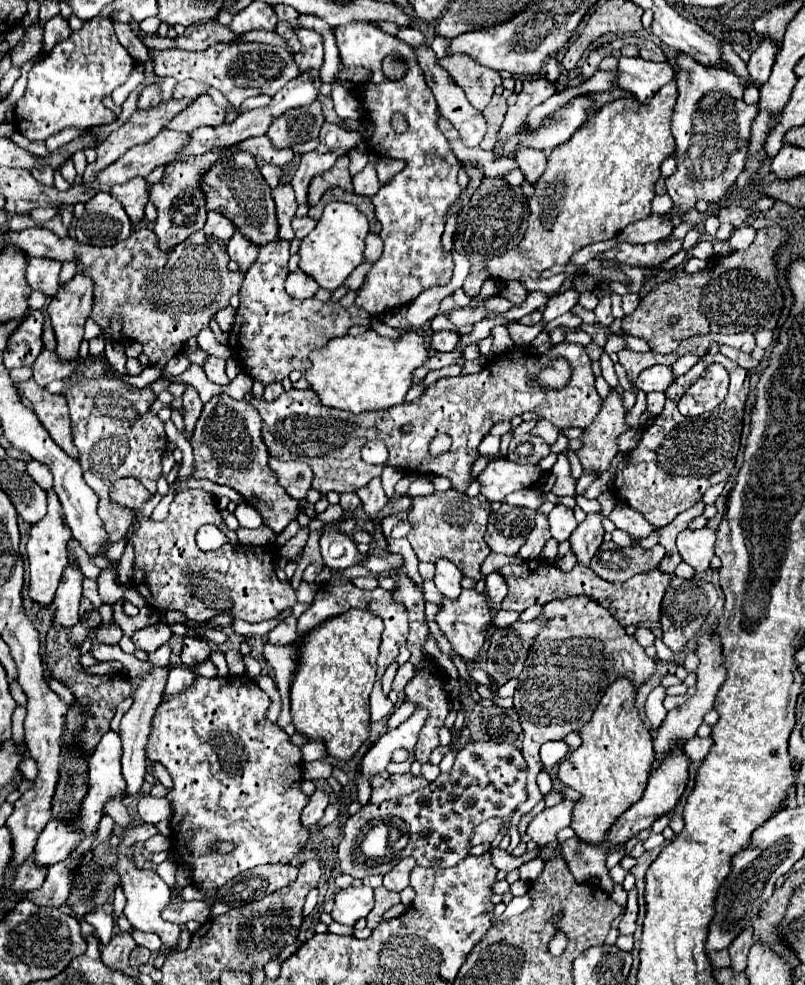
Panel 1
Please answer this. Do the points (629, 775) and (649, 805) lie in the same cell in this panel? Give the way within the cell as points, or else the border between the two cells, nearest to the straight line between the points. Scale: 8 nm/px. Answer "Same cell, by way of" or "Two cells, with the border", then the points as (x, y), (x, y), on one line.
Two cells, with the border (605, 843), (608, 832), (619, 820), (619, 817), (636, 804), (638, 800), (642, 799), (648, 778), (656, 764)

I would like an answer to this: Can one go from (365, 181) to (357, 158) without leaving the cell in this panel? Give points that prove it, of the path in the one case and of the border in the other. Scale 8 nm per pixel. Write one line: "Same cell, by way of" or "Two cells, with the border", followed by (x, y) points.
Two cells, with the border (353, 177), (356, 174), (359, 174), (367, 166), (368, 159)

